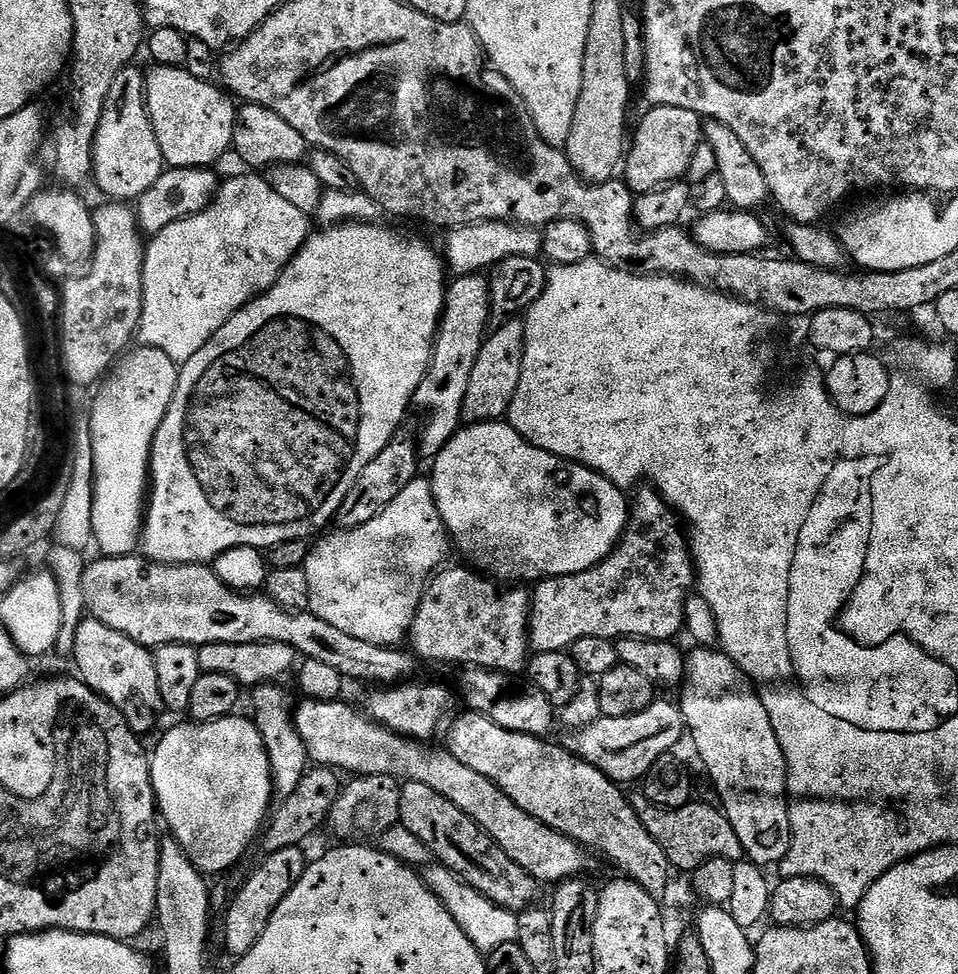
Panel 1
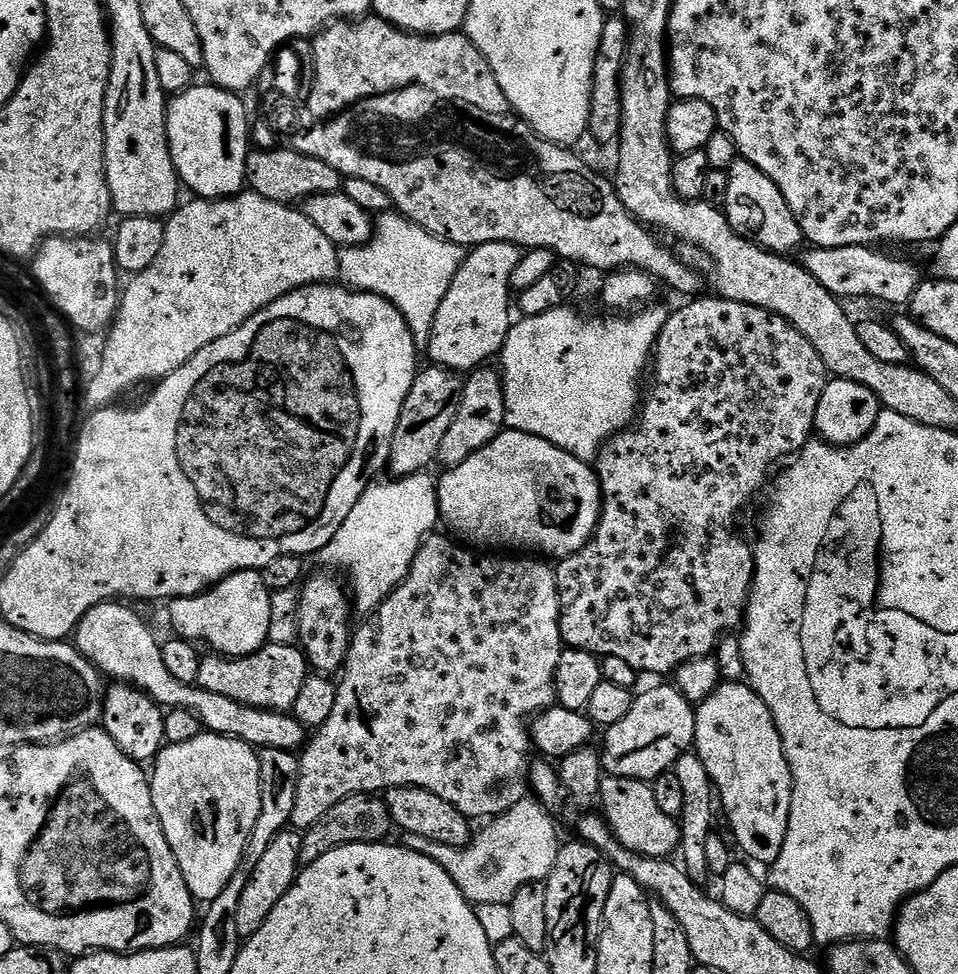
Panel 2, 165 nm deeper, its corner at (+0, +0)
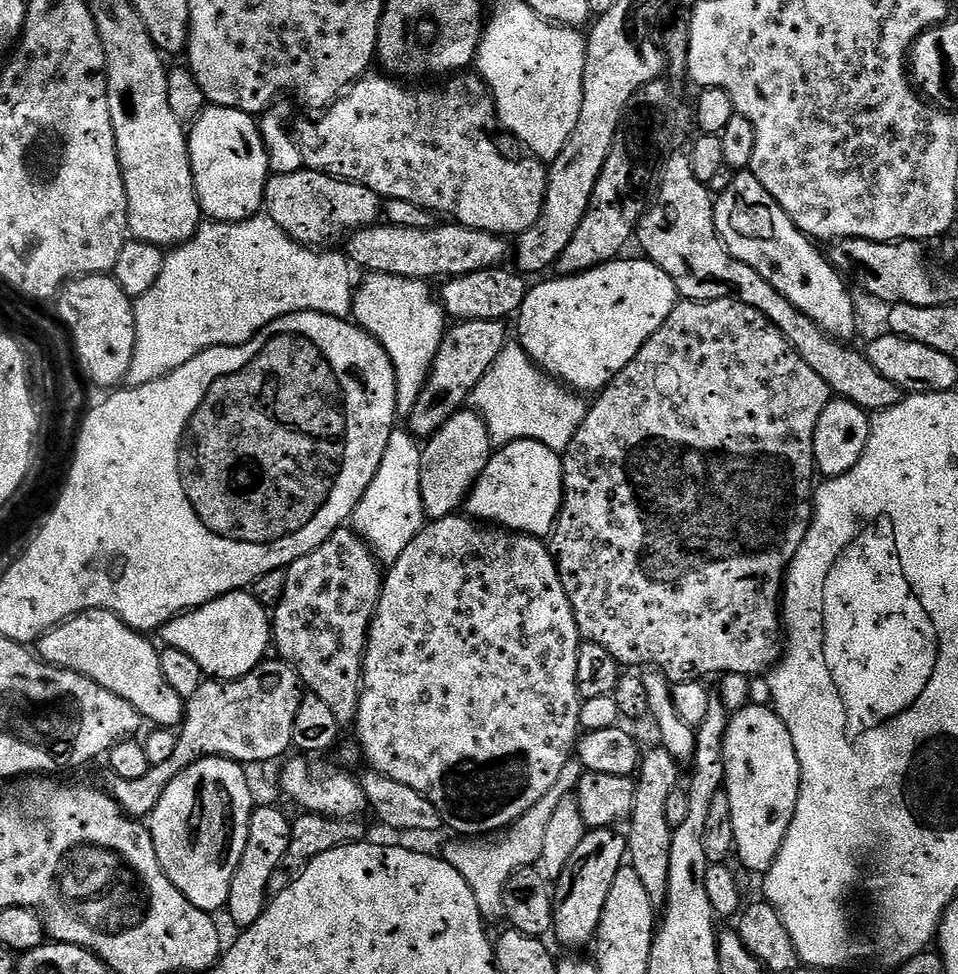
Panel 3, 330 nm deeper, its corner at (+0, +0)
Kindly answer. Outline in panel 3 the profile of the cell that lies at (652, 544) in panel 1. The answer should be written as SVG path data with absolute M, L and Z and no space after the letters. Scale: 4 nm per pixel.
M681 299L670 314L670 318L666 318L666 322L662 322L660 329L646 341L642 350L638 350L634 359L591 401L582 426L578 426L578 434L574 434L570 446L562 454L564 461L564 501L550 537L550 551L556 560L556 569L560 575L562 586L566 590L566 598L574 610L574 618L581 637L589 644L602 646L602 650L610 650L610 654L622 666L648 664L644 666L661 672L673 685L704 682L707 681L707 676L717 675L716 677L719 677L726 672L742 674L751 678L775 668L782 657L782 597L785 577L788 575L788 568L791 566L792 559L798 554L798 550L812 525L812 510L814 507L812 475L815 477L818 472L816 459L814 458L814 434L818 426L818 418L822 418L822 410L826 410L828 401L833 399L833 396L834 393L831 388L826 386L826 382L822 382L822 378L818 378L818 374L814 374L814 366L807 364L798 354L795 346L781 334L780 329L771 320L767 320L754 306L743 304L740 300Z

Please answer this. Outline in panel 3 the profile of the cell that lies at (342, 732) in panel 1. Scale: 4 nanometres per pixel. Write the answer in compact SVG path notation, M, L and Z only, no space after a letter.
M101 608L80 612L62 624L55 624L39 637L41 660L66 670L74 670L110 690L118 698L130 702L149 725L179 729L184 723L186 702L166 682L160 665L160 648L151 644L145 633L138 632L113 614Z

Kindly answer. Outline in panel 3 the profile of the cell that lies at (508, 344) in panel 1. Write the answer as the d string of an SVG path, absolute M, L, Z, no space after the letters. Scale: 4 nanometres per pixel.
M475 410L456 412L433 436L427 437L420 454L420 489L424 515L429 521L441 520L461 511L472 485L480 476L493 451L492 435L489 434L486 422L480 417L480 413Z

